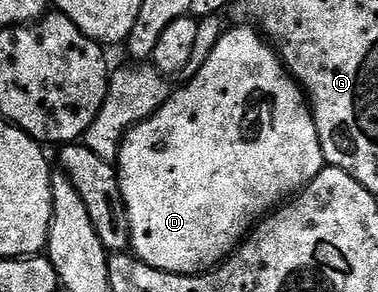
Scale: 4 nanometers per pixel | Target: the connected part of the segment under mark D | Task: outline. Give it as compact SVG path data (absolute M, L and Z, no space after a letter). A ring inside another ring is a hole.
M255 26L232 27L212 47L212 52L204 59L200 68L195 68L196 76L185 87L177 86L172 95L146 121L128 130L124 143L120 146L118 170L122 195L126 201L126 213L130 217L132 230L131 254L146 265L159 271L175 275L203 275L204 272L220 266L247 236L248 232L265 218L273 209L281 206L289 197L308 186L308 182L323 171L326 164L322 145L318 141L318 129L312 116L312 108L304 94L303 87L288 74L280 56L270 46L267 39Z

